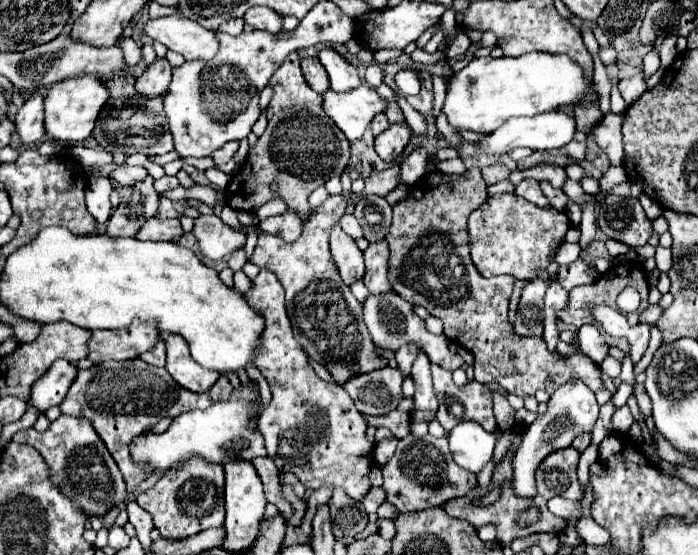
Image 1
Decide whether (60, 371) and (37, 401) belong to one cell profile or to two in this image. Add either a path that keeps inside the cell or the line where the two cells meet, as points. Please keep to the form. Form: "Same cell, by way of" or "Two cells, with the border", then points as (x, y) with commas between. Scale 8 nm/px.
Same cell, by way of (50, 385)

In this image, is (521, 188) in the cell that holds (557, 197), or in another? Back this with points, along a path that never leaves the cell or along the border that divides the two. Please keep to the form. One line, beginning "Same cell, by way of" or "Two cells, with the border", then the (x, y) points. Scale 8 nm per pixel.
Two cells, with the border (539, 182), (541, 190), (544, 192), (544, 195), (550, 200), (551, 206)

